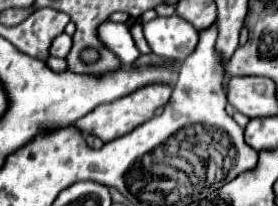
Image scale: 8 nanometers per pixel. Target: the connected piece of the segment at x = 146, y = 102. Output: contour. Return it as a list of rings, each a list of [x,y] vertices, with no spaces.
[[[156,83],[156,87],[144,87],[144,91],[134,91],[132,95],[128,95],[128,99],[118,99],[116,103],[104,103],[104,105],[96,107],[96,111],[90,111],[88,115],[84,115],[84,119],[78,119],[76,127],[84,135],[92,133],[92,135],[100,137],[104,143],[112,141],[116,137],[130,133],[132,129],[136,129],[144,121],[152,119],[154,111],[168,103],[170,93],[172,93],[172,87],[164,87],[164,83]]]

